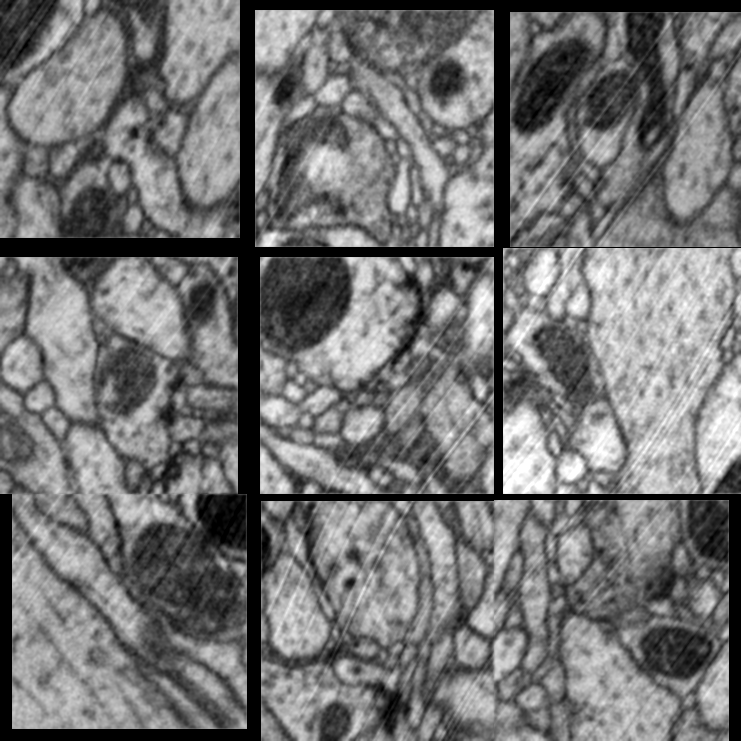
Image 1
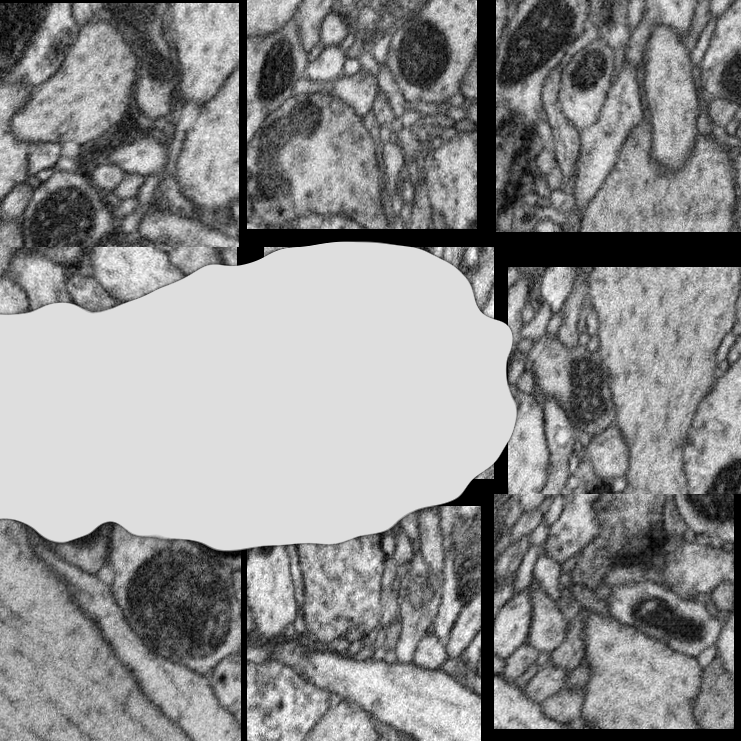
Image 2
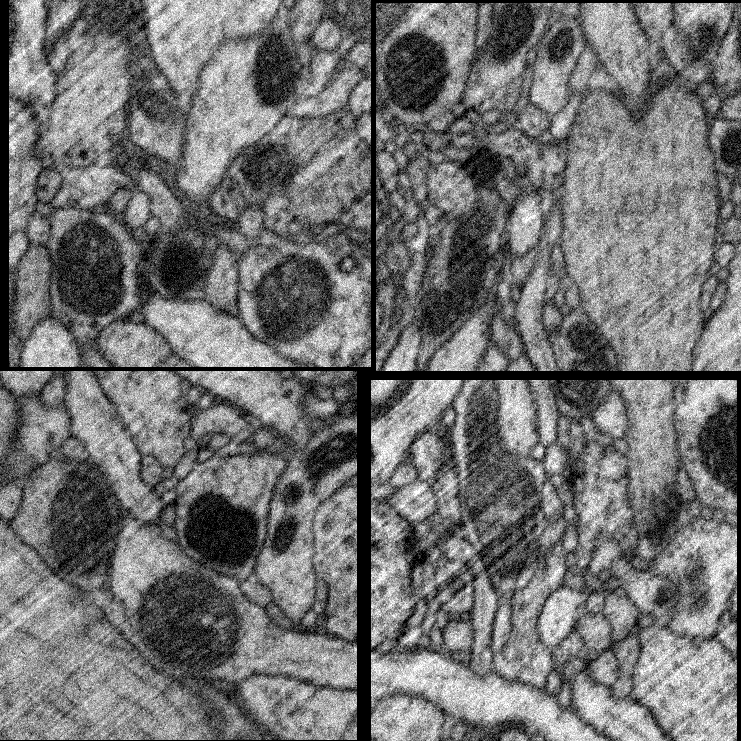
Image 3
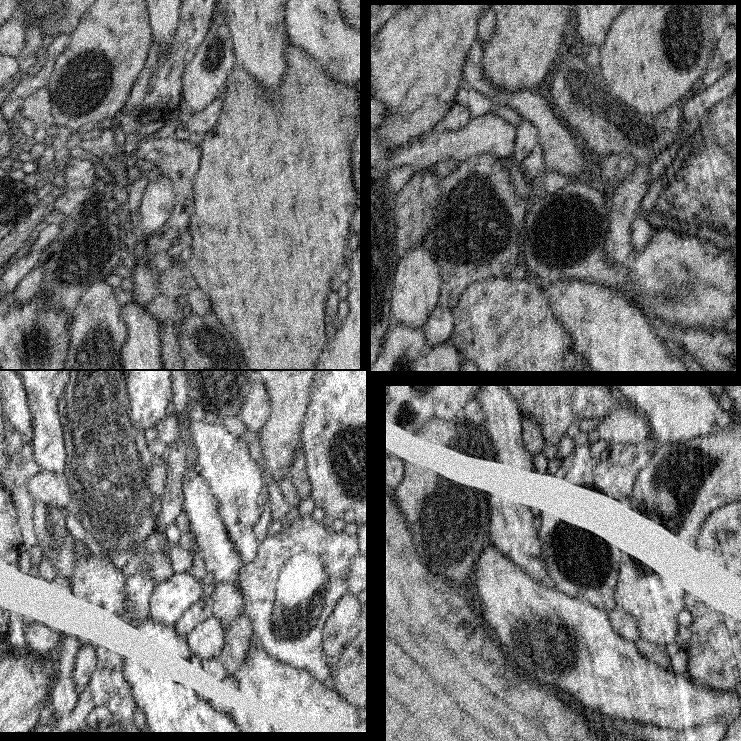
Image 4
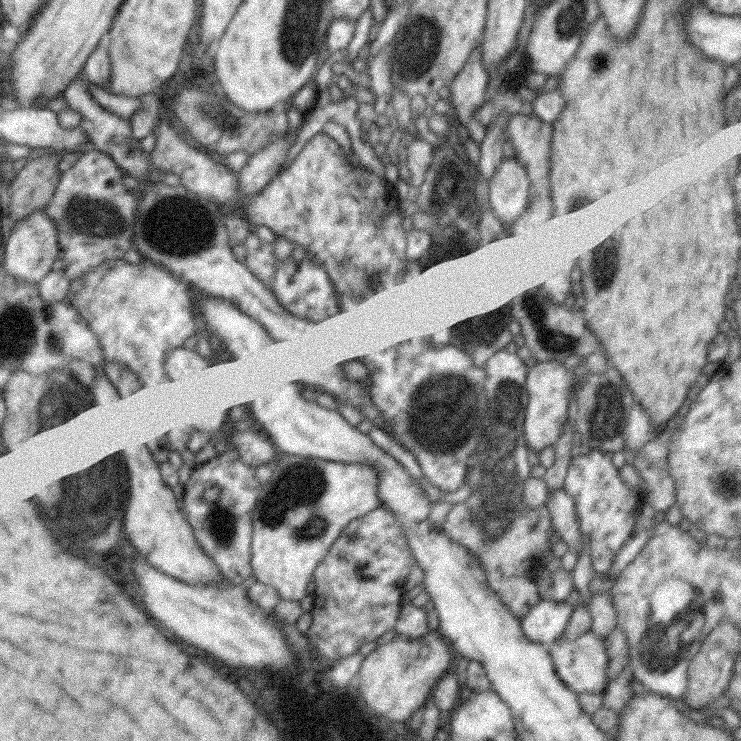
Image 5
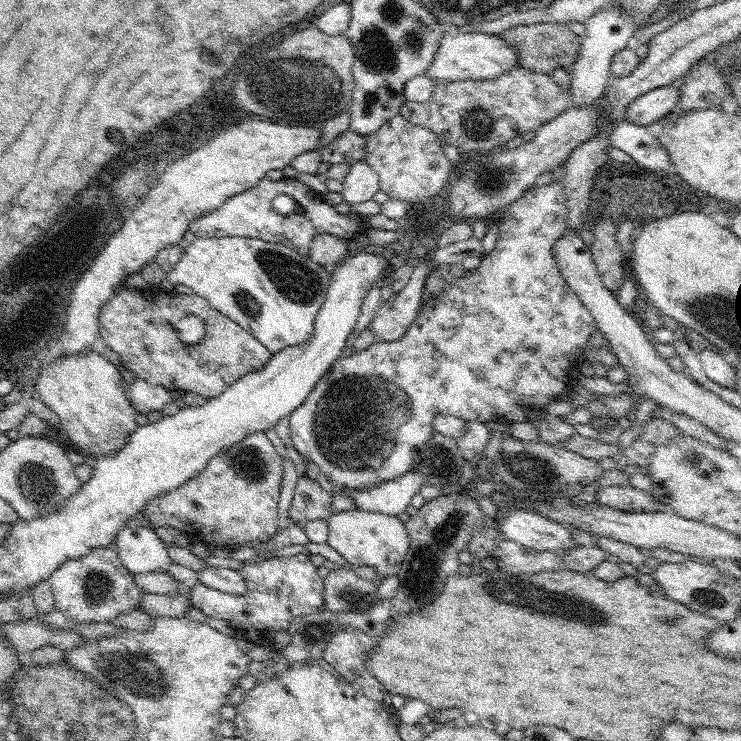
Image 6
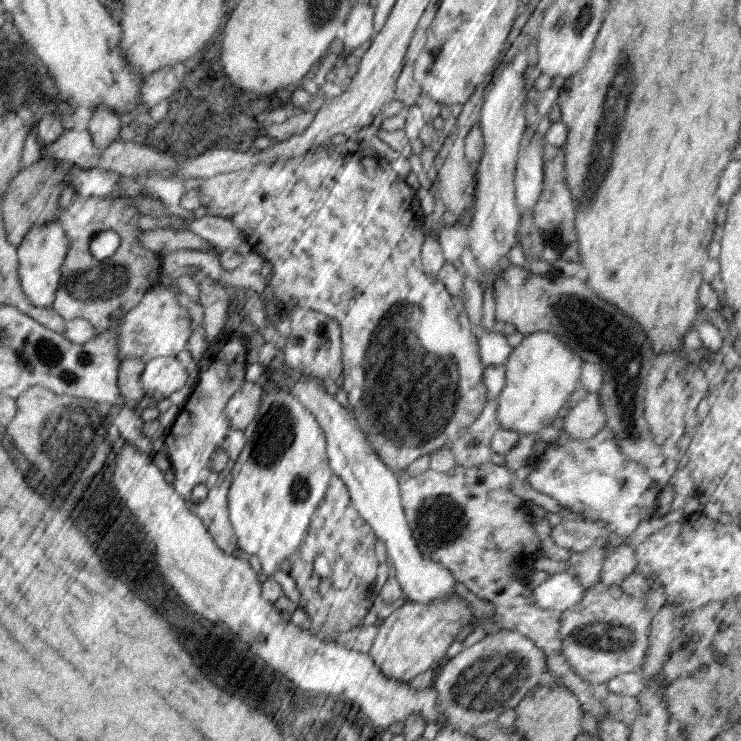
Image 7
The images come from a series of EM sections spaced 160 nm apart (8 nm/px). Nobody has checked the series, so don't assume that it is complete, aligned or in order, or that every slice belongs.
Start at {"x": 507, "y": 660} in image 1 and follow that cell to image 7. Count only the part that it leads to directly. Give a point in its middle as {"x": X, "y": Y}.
{"x": 559, "y": 592}

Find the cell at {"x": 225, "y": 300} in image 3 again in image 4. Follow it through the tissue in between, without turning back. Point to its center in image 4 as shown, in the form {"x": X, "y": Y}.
{"x": 627, "y": 200}

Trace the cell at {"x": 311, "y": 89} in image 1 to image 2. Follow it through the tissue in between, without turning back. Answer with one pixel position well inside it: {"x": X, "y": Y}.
{"x": 319, "y": 2}

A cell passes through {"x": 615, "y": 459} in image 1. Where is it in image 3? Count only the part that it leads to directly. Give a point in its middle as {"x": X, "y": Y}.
{"x": 611, "y": 418}

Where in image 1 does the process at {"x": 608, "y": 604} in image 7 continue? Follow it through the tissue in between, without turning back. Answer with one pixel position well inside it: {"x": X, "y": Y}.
{"x": 535, "y": 591}

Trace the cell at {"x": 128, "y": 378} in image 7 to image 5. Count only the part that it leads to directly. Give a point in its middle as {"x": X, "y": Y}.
{"x": 130, "y": 388}

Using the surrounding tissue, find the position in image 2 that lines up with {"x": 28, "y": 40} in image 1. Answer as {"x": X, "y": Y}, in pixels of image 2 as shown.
{"x": 25, "y": 60}

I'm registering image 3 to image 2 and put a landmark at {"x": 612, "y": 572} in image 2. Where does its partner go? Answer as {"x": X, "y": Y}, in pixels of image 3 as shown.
{"x": 638, "y": 567}

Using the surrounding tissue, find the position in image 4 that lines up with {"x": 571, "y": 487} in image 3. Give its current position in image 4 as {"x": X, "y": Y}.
{"x": 190, "y": 483}

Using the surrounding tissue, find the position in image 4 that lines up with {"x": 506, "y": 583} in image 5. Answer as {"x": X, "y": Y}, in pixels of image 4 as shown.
{"x": 130, "y": 555}

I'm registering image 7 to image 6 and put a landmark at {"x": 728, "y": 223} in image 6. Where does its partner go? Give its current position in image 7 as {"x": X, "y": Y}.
{"x": 228, "y": 16}

